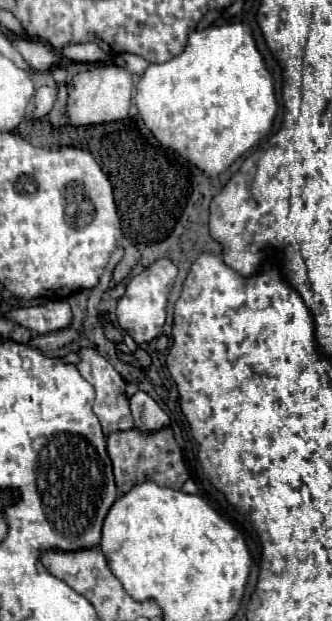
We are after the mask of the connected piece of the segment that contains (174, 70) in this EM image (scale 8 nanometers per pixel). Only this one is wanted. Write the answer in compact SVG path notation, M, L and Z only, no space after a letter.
M222 24L190 32L186 48L164 64L150 64L136 84L136 90L136 108L146 128L162 146L180 154L204 176L224 172L238 156L260 142L270 132L278 110L274 80L260 52L254 48L254 38L246 24Z

